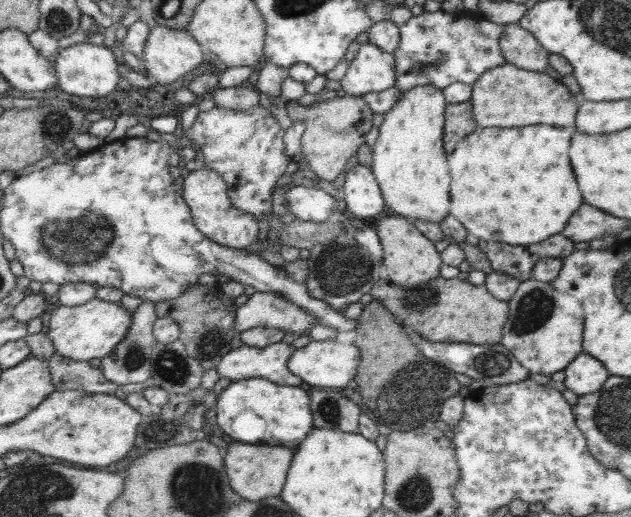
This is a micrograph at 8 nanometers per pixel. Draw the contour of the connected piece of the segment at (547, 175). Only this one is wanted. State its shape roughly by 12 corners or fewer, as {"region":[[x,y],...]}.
{"region":[[575,127],[476,129],[447,154],[479,241],[560,234]]}

